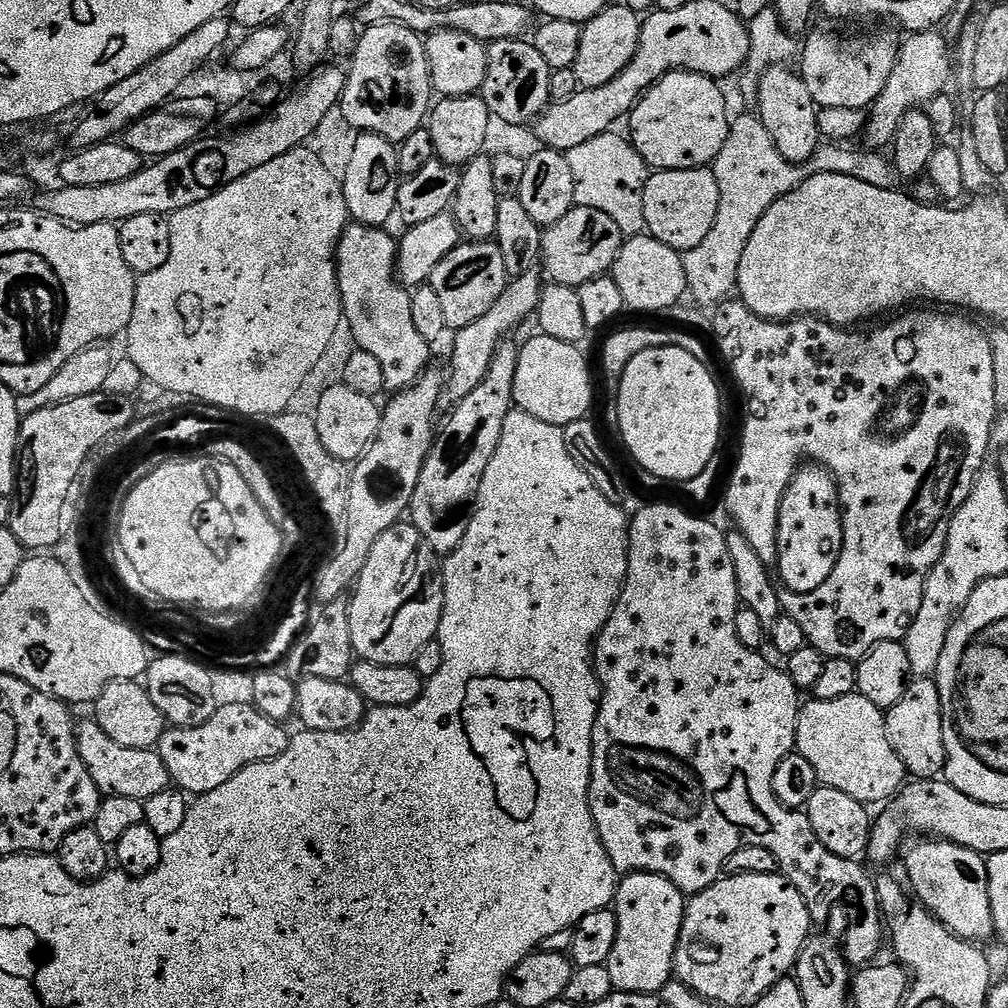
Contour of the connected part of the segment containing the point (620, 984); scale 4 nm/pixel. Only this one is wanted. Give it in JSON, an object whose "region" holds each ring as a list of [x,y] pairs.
{"region":[[[630,872],[617,883],[614,911],[618,922],[618,938],[614,938],[614,950],[610,950],[607,962],[610,982],[615,991],[658,994],[673,979],[676,947],[682,930],[685,907],[685,893],[680,892],[674,882],[653,872]]]}

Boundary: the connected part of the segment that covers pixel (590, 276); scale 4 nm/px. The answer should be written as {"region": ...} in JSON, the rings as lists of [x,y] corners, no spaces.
{"region":[[[577,206],[568,211],[566,218],[547,225],[542,235],[542,268],[546,276],[548,271],[547,279],[577,290],[586,282],[611,273],[626,239],[618,224],[602,210]]]}

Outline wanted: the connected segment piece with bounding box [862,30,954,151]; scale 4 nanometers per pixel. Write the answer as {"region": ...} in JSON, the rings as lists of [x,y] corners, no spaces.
{"region":[[[939,31],[916,32],[907,35],[897,51],[894,70],[890,79],[875,103],[870,106],[862,140],[869,151],[887,149],[896,137],[898,126],[906,113],[927,105],[933,98],[941,95],[945,88],[954,60],[950,58],[950,47],[947,37]]]}

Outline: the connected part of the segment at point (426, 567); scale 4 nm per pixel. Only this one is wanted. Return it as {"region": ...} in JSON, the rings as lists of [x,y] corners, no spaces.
{"region":[[[412,523],[395,524],[390,530],[386,530],[386,534],[382,534],[382,538],[378,538],[378,542],[374,542],[374,550],[370,550],[370,558],[362,574],[356,579],[351,596],[352,605],[347,605],[346,610],[350,614],[353,653],[360,660],[369,660],[382,666],[403,668],[411,665],[418,650],[422,650],[426,642],[435,640],[436,631],[440,629],[444,609],[444,577],[441,561],[436,551],[424,541],[422,534]]]}

